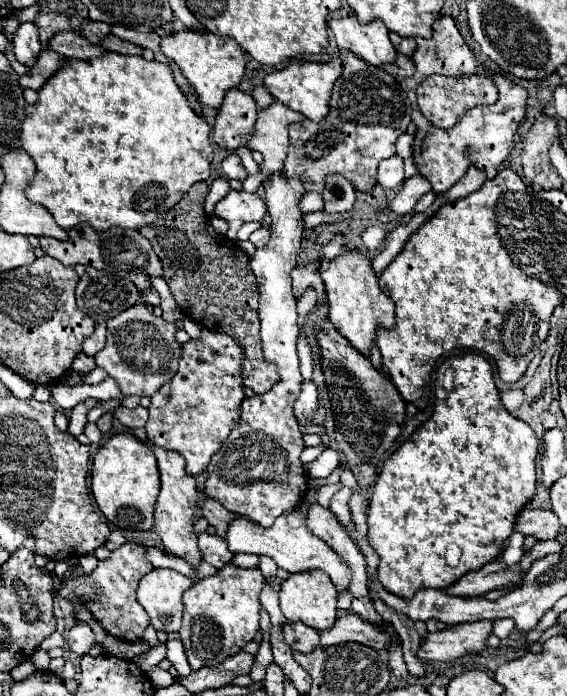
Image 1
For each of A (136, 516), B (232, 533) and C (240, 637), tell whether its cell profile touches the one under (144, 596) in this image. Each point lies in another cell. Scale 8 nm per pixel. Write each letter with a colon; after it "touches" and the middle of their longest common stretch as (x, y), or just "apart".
A: apart
B: apart
C: touches (183, 605)

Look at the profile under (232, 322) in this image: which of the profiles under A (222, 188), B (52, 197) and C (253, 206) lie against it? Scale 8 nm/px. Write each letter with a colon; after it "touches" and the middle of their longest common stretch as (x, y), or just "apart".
A: touches (205, 201)
B: touches (173, 205)
C: touches (229, 239)

